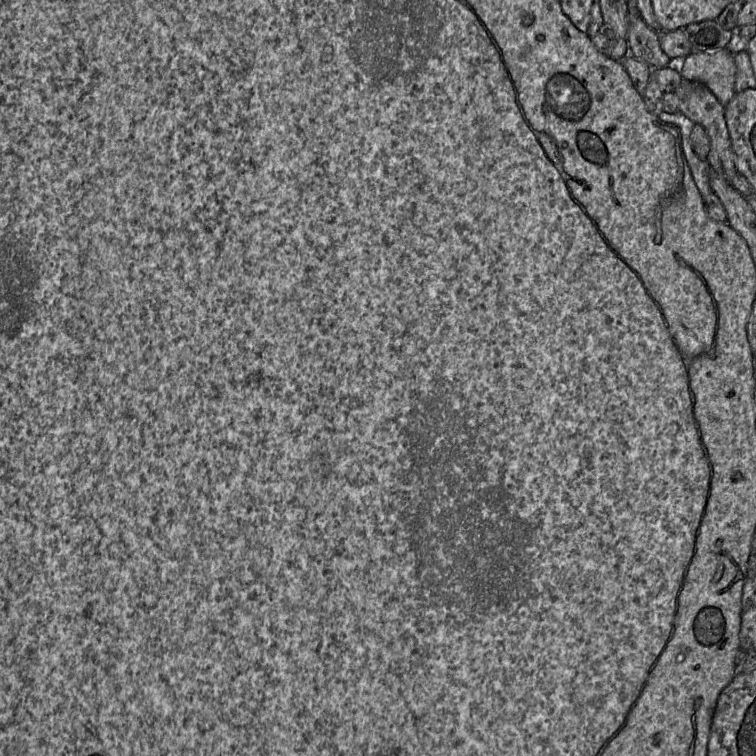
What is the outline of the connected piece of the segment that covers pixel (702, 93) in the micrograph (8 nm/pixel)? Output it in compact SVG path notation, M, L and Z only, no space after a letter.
M682 79L674 93L678 98L678 111L695 124L701 125L707 132L710 139L710 151L706 160L711 167L711 171L718 173L728 182L732 181L738 172L736 170L735 156L725 121L725 107L721 105L716 96L705 84L698 81Z

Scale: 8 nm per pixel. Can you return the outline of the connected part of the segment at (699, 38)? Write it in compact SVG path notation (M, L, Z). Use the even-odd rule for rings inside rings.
M716 20L691 23L683 30L691 45L692 52L726 49L733 35L733 31L724 29Z

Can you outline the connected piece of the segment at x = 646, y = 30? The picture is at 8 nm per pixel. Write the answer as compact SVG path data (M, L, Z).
M630 16L626 40L629 54L645 62L652 69L674 63L661 48L660 32L650 28L641 16Z

